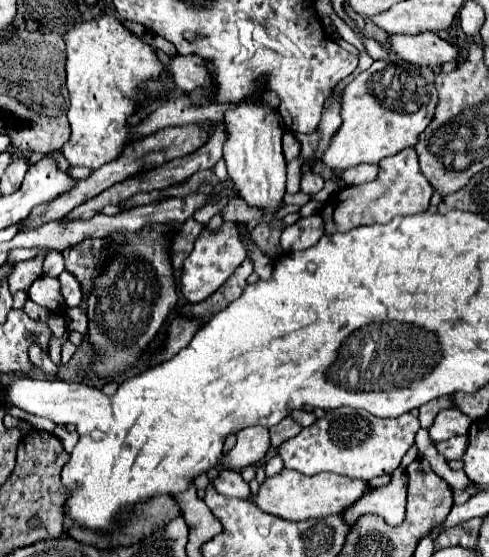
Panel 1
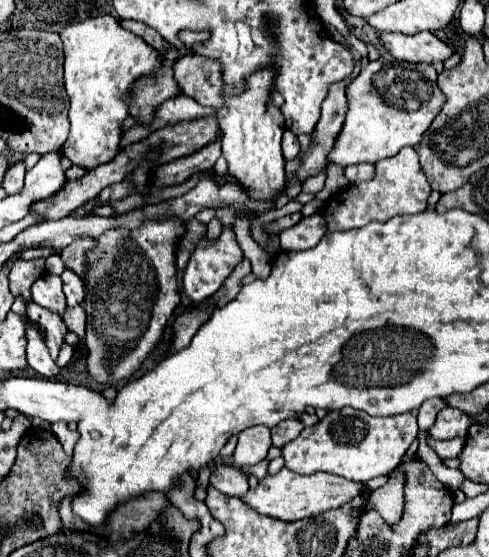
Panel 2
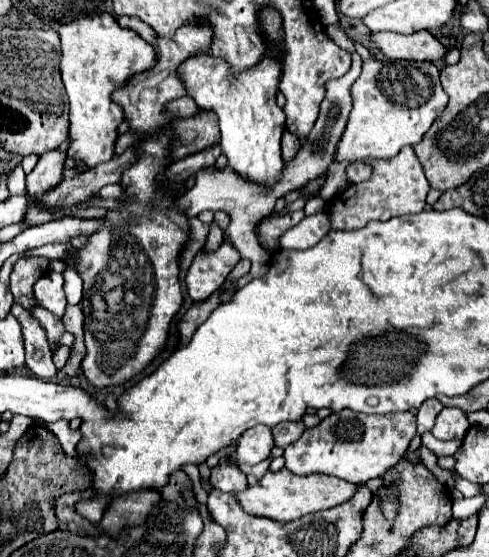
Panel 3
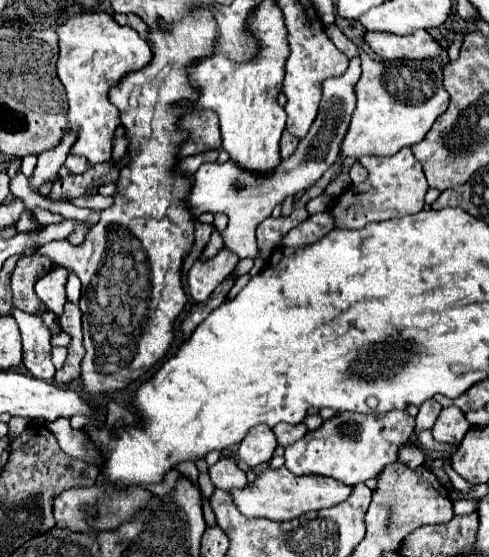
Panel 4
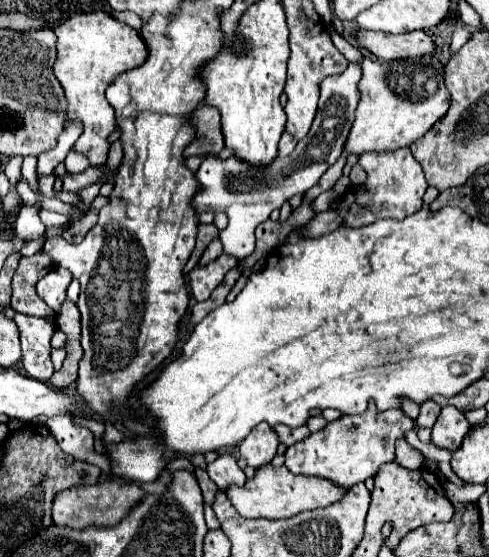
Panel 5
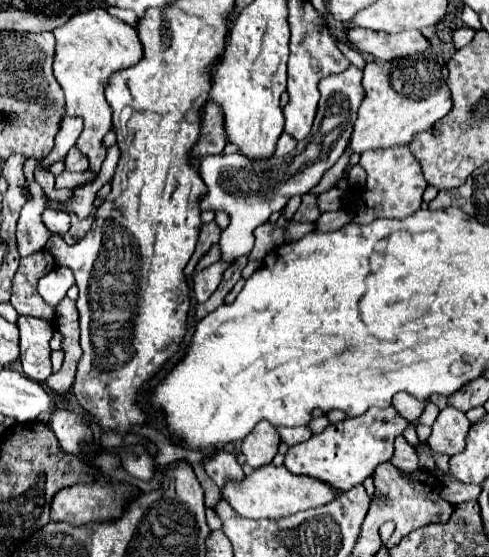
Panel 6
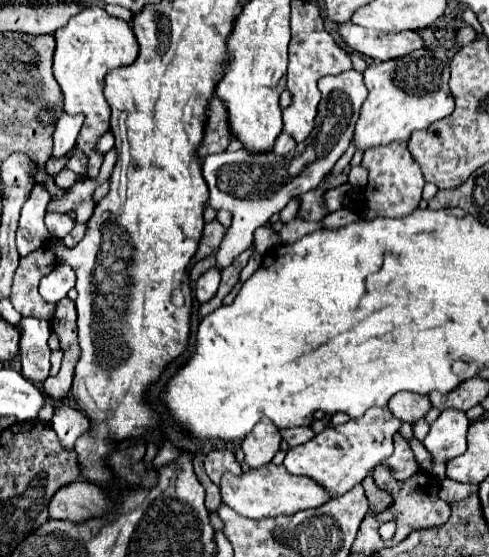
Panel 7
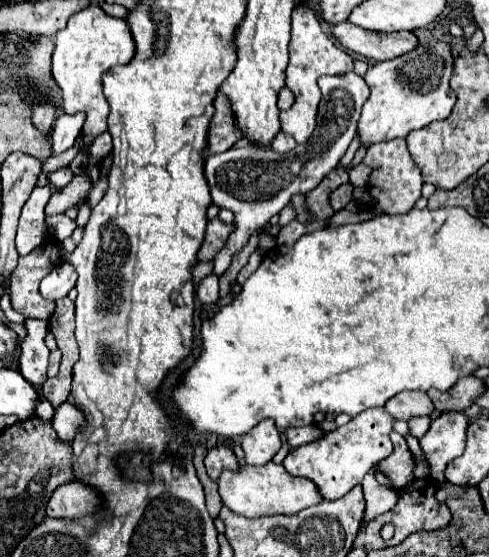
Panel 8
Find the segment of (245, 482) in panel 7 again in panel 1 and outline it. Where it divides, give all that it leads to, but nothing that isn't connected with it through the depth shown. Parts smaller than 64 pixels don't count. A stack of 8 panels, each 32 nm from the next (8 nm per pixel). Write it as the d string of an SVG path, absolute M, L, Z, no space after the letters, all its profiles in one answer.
M284 468L280 474L266 478L256 494L250 494L250 502L254 502L262 512L274 514L284 520L308 520L308 518L322 518L328 514L342 512L350 504L354 504L358 498L362 498L372 488L368 482L362 480L350 480L340 474L314 474L306 476L296 470Z

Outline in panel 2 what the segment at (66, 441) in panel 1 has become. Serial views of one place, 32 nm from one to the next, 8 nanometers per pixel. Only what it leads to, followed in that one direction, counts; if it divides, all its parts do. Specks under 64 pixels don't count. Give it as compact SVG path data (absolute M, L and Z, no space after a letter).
M54 422L54 424L50 426L50 430L56 434L56 438L60 440L60 444L64 446L64 452L66 452L68 456L72 456L74 444L78 442L80 434L78 434L78 432L72 432L72 430L68 430L66 422Z

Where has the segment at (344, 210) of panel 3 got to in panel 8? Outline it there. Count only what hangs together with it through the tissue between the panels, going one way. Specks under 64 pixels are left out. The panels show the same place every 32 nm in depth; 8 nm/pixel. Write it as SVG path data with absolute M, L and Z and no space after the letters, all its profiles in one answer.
M404 140L372 144L364 156L364 164L372 168L370 194L376 198L376 208L380 208L384 214L408 212L414 206L414 202L420 198L422 174L420 174L418 166L412 162Z

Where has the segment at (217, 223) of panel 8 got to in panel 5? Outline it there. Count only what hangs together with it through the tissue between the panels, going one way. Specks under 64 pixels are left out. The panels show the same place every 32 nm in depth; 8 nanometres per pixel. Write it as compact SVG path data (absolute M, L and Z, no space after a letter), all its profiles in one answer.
M200 224L200 226L198 226L196 248L194 248L194 252L192 252L190 260L188 260L188 264L184 266L184 272L186 272L186 274L188 274L188 272L198 264L202 252L208 248L208 244L210 244L214 238L218 238L218 228L216 228L214 224Z

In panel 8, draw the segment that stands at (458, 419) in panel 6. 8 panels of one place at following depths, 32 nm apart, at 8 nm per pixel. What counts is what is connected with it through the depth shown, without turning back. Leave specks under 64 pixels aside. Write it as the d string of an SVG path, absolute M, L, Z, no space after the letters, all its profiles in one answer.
M444 412L432 420L430 430L418 440L434 480L444 482L444 468L464 452L468 418L462 412Z

